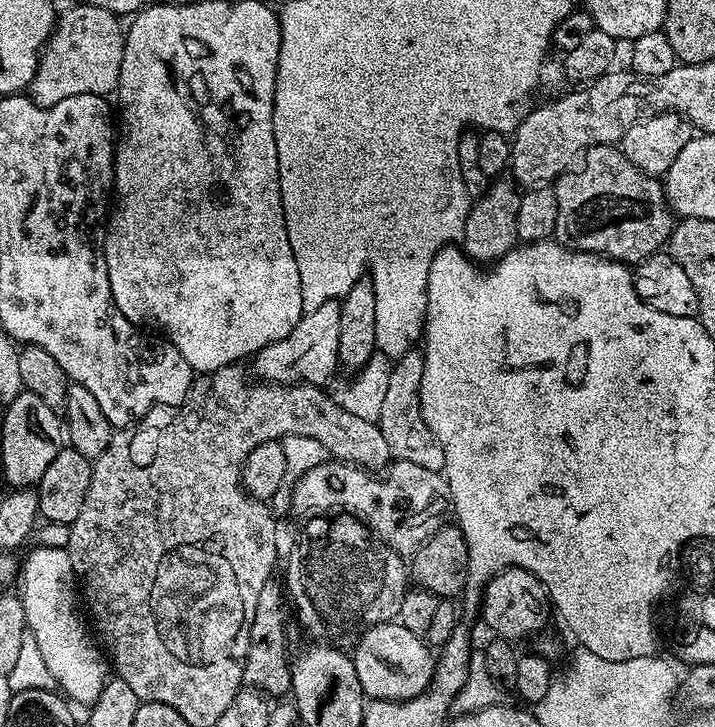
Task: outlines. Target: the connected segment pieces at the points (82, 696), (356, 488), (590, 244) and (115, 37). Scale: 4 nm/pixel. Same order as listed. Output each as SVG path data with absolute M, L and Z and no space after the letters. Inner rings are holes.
M36 546L22 560L19 582L18 595L26 610L28 631L34 634L34 642L38 642L38 650L46 661L46 670L50 670L53 685L69 701L77 700L84 706L91 706L110 679L110 664L85 617L76 613L78 585L67 547Z
M405 460L389 463L384 475L382 478L343 461L325 461L295 481L291 491L293 511L314 518L345 509L347 515L367 524L381 543L400 555L411 556L445 523L443 516L451 505L448 480L443 473Z
M594 144L584 153L578 166L573 167L554 181L558 198L559 235L578 252L595 252L616 259L621 264L635 266L650 254L667 245L674 227L674 216L668 207L663 183L657 177L647 176L634 162L625 158L619 147L611 144Z
M84 2L77 8L68 8L56 17L55 28L51 36L40 50L40 58L36 61L36 77L28 85L26 92L32 101L44 108L62 102L62 98L74 98L78 94L94 94L108 96L119 87L121 62L124 57L125 33L119 17L112 12L102 10L91 2Z

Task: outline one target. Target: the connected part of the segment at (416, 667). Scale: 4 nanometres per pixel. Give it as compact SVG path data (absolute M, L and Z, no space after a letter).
M399 622L374 624L365 627L362 632L351 658L365 697L373 700L409 700L423 695L432 681L433 649Z

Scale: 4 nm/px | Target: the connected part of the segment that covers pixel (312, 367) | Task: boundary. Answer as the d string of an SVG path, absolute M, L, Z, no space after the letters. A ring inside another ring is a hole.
M335 299L327 300L324 304L318 306L313 312L305 312L301 316L298 326L294 326L294 330L290 330L290 334L286 334L286 338L282 338L278 342L274 342L270 346L266 346L261 352L257 352L251 361L251 371L257 377L263 378L270 384L314 384L317 386L327 385L327 380L335 374L336 368L340 364L338 358L338 334L340 333L340 311L341 305Z

